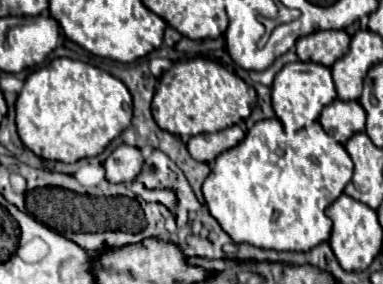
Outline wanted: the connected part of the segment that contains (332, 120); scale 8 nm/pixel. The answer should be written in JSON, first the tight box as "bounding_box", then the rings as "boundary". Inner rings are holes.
{"bounding_box":[320,100,366,144],"boundary":[[[334,100],[320,114],[322,128],[340,144],[344,144],[352,134],[364,132],[366,114],[360,102],[356,100]]]}

